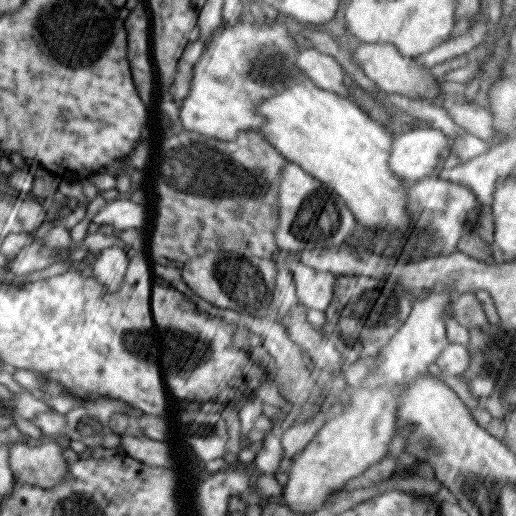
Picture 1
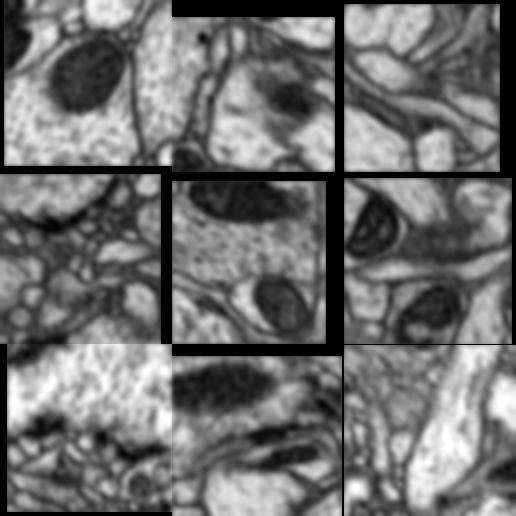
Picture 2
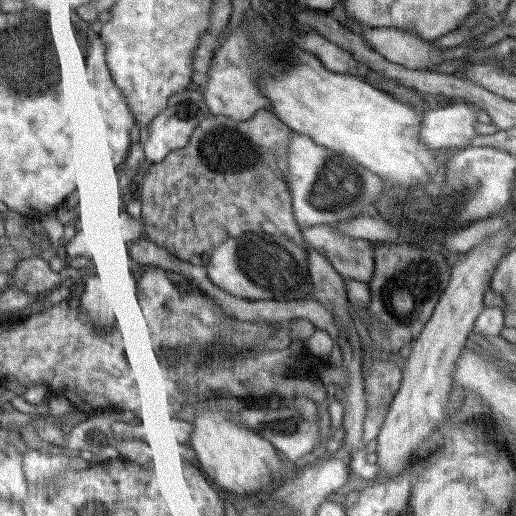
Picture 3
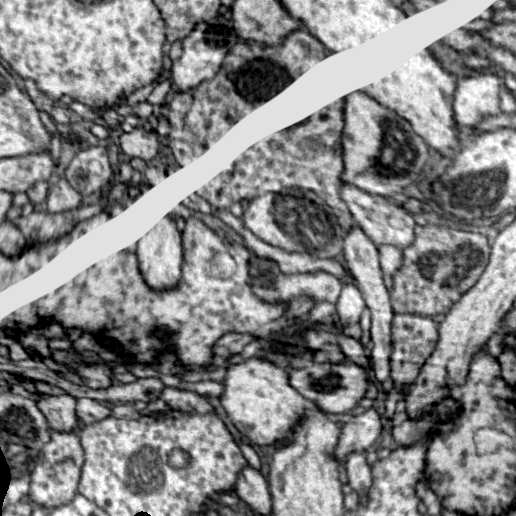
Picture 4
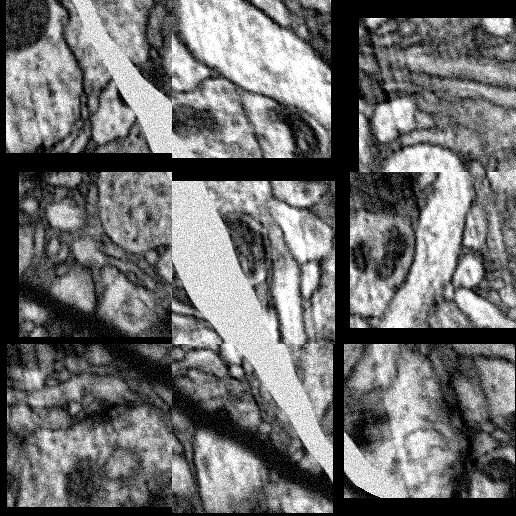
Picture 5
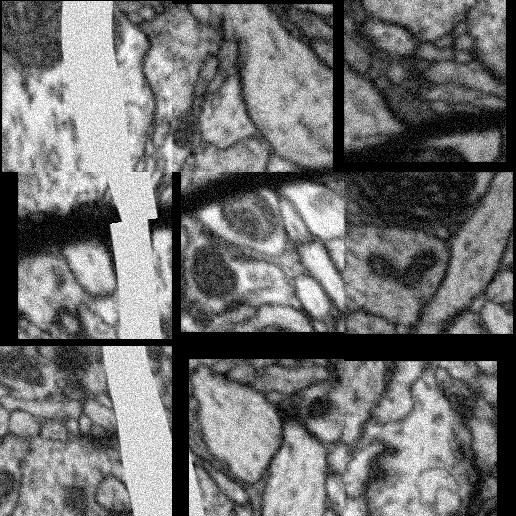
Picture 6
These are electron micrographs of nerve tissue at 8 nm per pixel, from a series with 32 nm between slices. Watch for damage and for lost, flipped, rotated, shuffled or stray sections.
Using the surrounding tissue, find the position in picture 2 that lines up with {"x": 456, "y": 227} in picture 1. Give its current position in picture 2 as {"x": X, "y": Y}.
{"x": 506, "y": 220}

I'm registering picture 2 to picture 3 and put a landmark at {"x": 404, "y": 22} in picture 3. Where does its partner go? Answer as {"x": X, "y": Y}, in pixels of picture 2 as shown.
{"x": 378, "y": 43}

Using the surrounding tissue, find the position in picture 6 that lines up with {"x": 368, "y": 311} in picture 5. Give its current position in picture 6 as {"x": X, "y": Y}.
{"x": 395, "y": 318}

